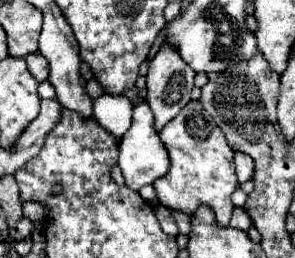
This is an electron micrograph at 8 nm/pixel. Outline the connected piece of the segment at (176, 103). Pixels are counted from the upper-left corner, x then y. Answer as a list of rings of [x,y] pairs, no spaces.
[[[163,45],[157,53],[157,57],[149,63],[149,71],[145,75],[147,79],[147,103],[153,111],[155,119],[155,131],[161,131],[191,99],[191,89],[193,89],[193,77],[195,71],[177,55],[173,47]]]

